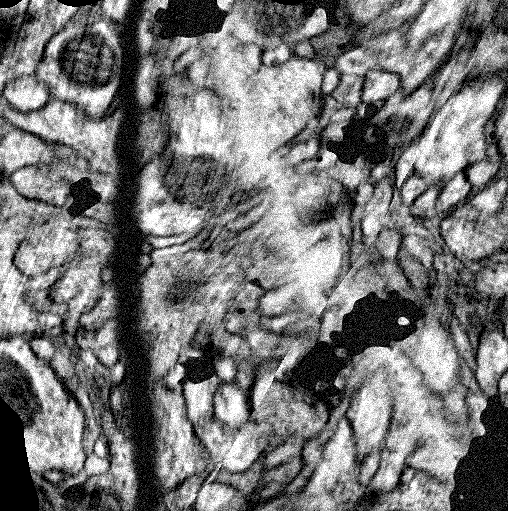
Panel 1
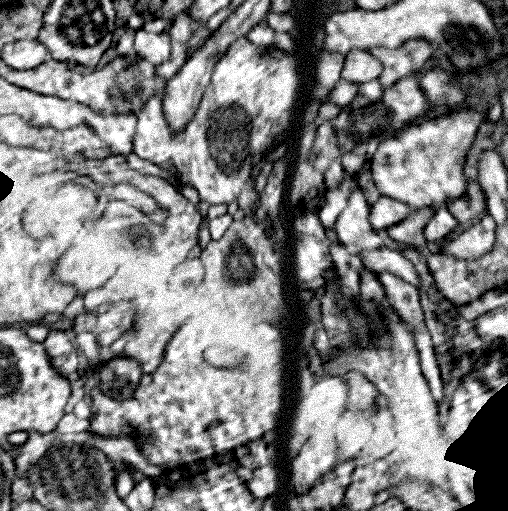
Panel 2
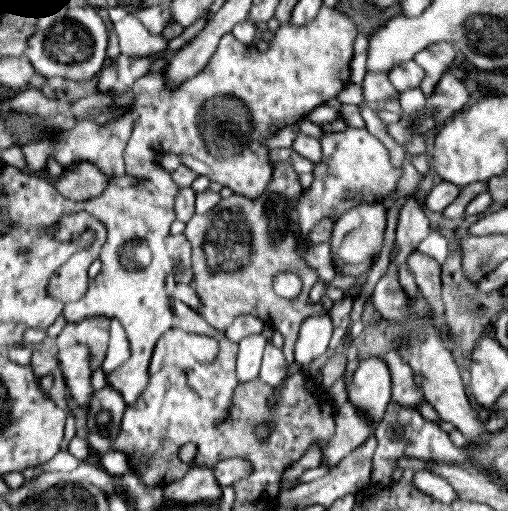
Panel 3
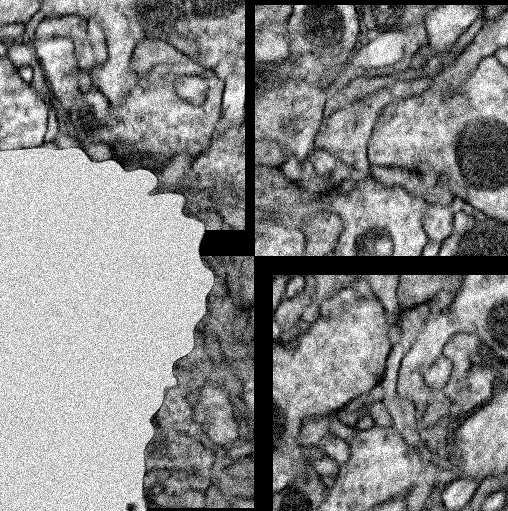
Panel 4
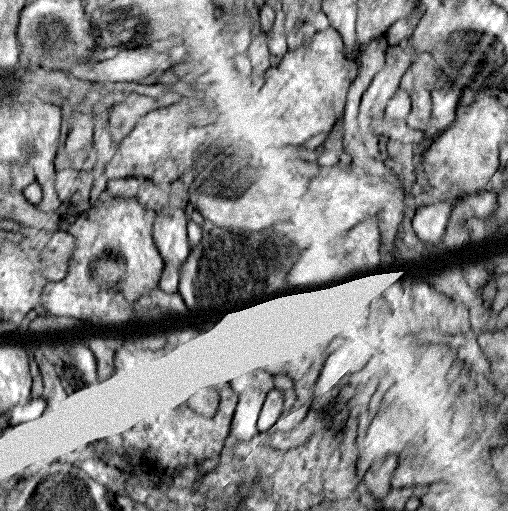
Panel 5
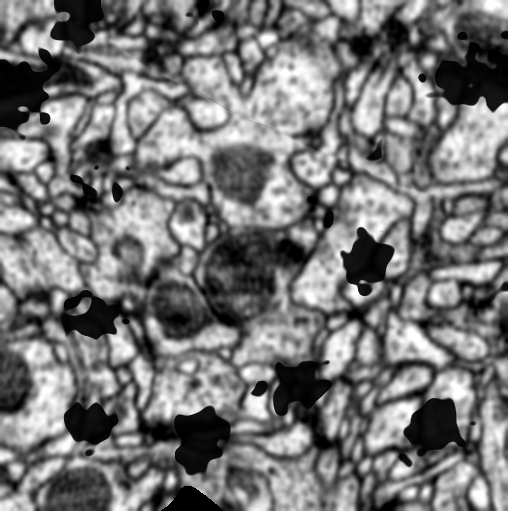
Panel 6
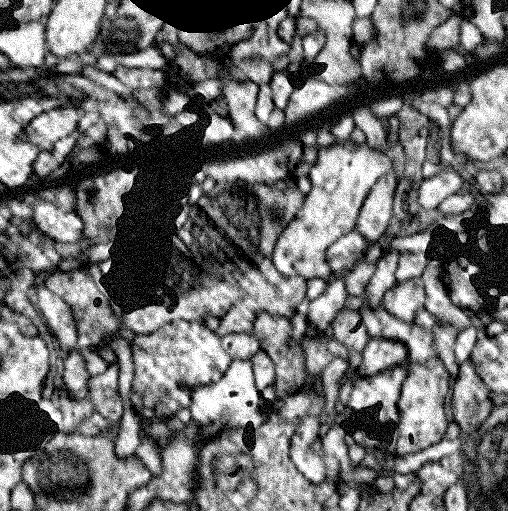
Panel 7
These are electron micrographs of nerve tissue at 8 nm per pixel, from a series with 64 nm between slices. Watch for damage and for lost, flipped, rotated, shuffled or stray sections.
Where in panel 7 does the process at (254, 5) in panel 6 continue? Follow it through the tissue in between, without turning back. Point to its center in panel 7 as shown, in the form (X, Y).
(287, 30)

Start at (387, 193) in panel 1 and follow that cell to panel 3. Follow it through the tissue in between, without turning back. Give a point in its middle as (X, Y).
(413, 227)

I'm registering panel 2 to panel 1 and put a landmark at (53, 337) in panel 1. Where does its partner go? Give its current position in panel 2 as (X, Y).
(52, 324)

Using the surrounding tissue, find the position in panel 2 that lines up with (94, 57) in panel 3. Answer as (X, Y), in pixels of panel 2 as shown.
(105, 34)

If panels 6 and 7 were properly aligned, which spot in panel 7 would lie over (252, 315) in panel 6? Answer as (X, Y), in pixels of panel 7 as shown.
(236, 276)

